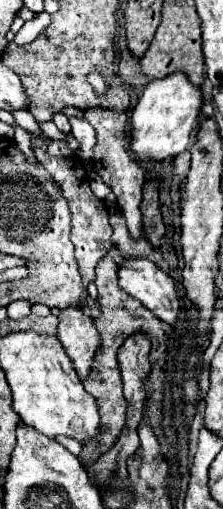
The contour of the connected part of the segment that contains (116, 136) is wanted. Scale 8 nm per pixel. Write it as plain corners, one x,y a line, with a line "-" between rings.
87,109
85,119
95,127
97,131
97,143
93,147
93,165
103,179
105,185
115,193
117,197
117,207
121,215
127,221
129,233
133,239
143,237
143,227
141,227
141,187
145,183
145,169
141,167
139,161
131,155
129,149
129,133
127,133
127,115
125,113
115,113
111,109

